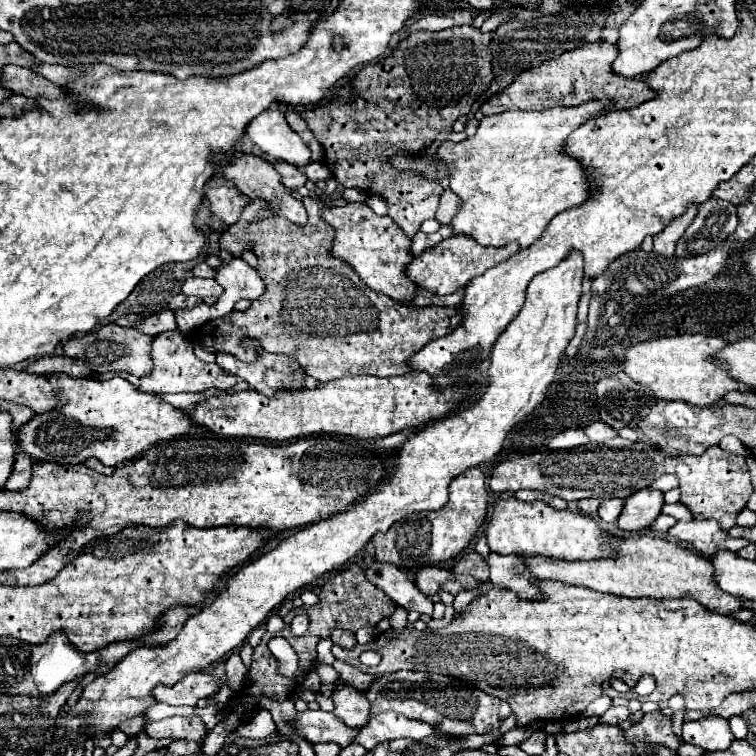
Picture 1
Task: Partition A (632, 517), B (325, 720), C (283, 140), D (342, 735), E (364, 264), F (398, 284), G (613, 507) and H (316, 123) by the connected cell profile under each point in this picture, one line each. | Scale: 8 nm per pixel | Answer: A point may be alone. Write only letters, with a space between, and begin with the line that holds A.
A
B D
C
E F
G
H

